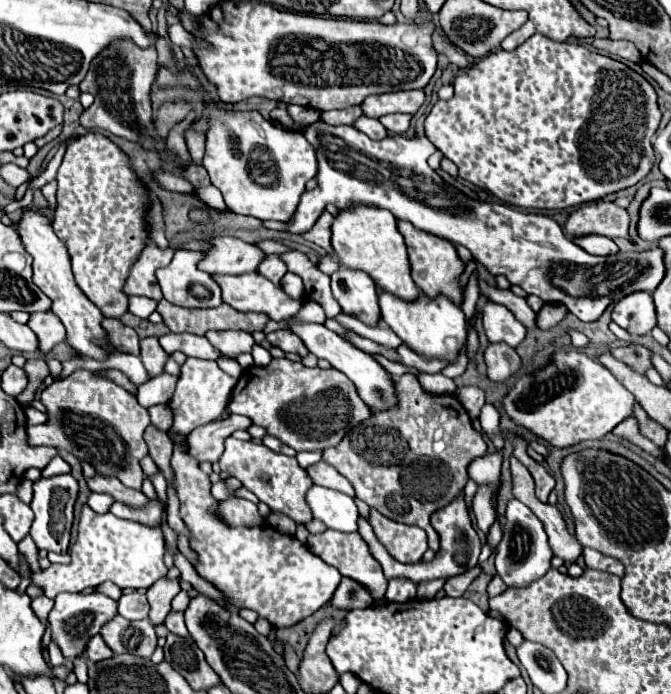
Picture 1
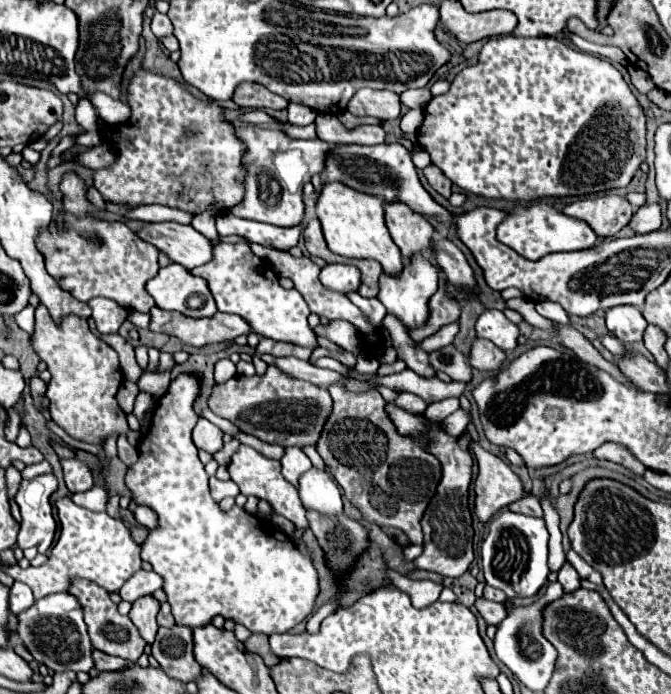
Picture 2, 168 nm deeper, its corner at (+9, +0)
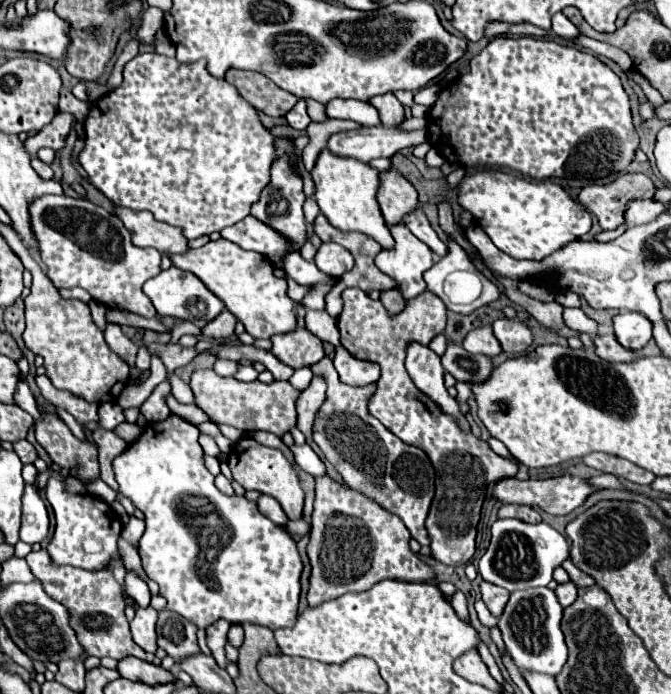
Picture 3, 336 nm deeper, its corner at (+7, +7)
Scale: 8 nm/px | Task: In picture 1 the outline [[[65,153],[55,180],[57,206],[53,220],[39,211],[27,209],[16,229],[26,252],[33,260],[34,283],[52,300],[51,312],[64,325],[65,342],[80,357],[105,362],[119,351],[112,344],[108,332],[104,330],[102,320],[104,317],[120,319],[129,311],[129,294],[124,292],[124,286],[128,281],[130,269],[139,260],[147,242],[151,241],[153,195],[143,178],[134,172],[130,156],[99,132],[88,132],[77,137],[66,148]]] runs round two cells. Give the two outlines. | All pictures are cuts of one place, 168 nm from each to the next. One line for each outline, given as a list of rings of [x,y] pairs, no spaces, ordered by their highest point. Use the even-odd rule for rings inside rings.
[[[88,132],[77,137],[65,153],[55,180],[57,206],[51,227],[69,252],[76,285],[100,308],[105,317],[120,319],[129,311],[129,294],[124,292],[124,286],[130,269],[139,260],[147,242],[151,241],[153,195],[143,178],[134,172],[130,156],[99,132]]]
[[[32,209],[24,211],[22,219],[17,223],[18,234],[26,252],[31,256],[33,267],[33,281],[40,290],[52,300],[51,312],[54,313],[65,328],[65,342],[81,357],[93,358],[105,362],[118,348],[112,344],[110,335],[102,326],[104,313],[96,306],[82,289],[76,285],[71,269],[71,260],[66,246],[54,233],[52,220],[41,212]]]

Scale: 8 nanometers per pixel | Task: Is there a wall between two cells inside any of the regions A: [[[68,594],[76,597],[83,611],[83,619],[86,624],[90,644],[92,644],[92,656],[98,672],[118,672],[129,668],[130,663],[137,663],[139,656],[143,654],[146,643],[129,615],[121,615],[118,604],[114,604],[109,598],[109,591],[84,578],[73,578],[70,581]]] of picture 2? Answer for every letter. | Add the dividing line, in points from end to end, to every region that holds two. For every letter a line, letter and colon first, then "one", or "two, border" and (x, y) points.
A: two, border (93, 649), (116, 655), (126, 659), (129, 663)

